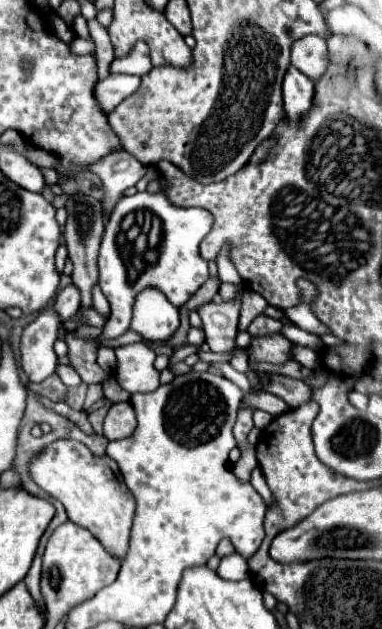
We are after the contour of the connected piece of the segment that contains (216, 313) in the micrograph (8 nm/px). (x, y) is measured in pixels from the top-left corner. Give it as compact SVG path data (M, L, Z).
M238 285L238 299L222 301L222 303L204 303L196 311L204 323L206 343L210 345L212 353L226 353L236 347L236 333L238 333L238 315L242 305L242 291L244 285Z

